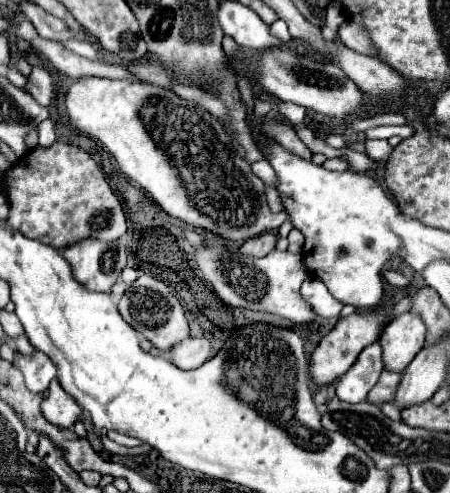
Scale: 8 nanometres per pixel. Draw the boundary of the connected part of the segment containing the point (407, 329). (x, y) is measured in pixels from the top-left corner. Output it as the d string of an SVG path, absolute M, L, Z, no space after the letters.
M401 313L387 323L381 335L385 369L403 371L425 345L427 327L417 313Z

